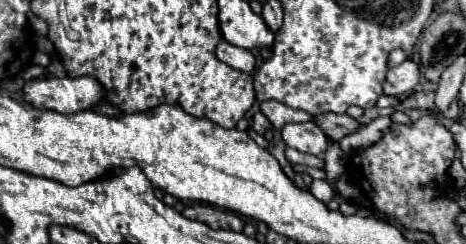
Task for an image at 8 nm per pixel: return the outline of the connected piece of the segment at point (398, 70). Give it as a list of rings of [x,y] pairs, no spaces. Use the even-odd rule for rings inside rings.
[[[405,59],[401,65],[389,69],[383,91],[385,91],[385,95],[393,95],[393,97],[405,95],[415,89],[419,79],[421,79],[419,65],[413,59]]]

